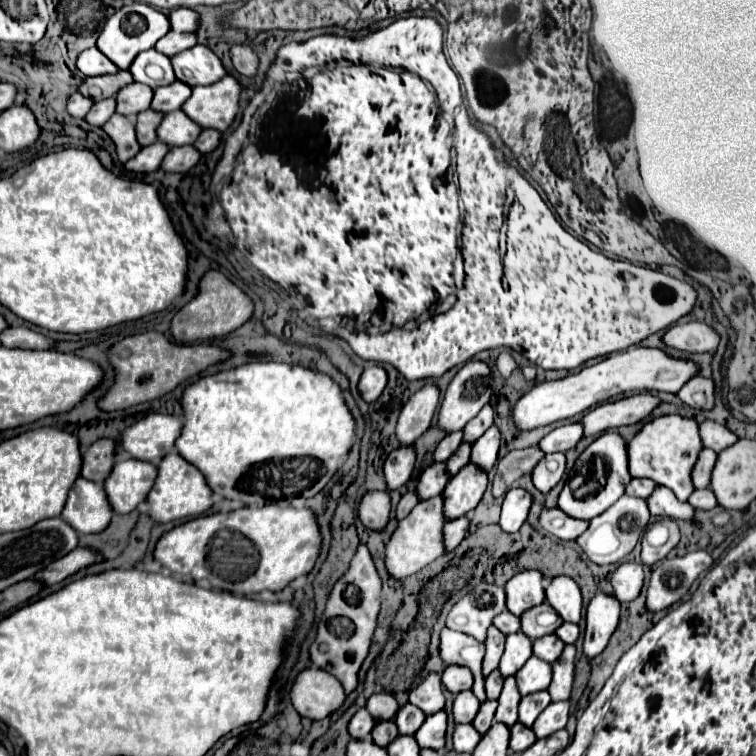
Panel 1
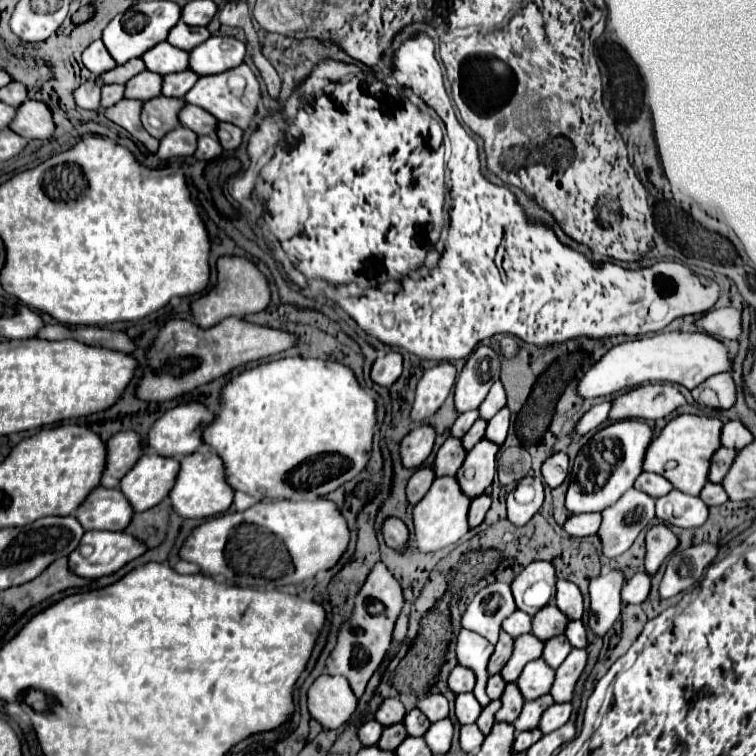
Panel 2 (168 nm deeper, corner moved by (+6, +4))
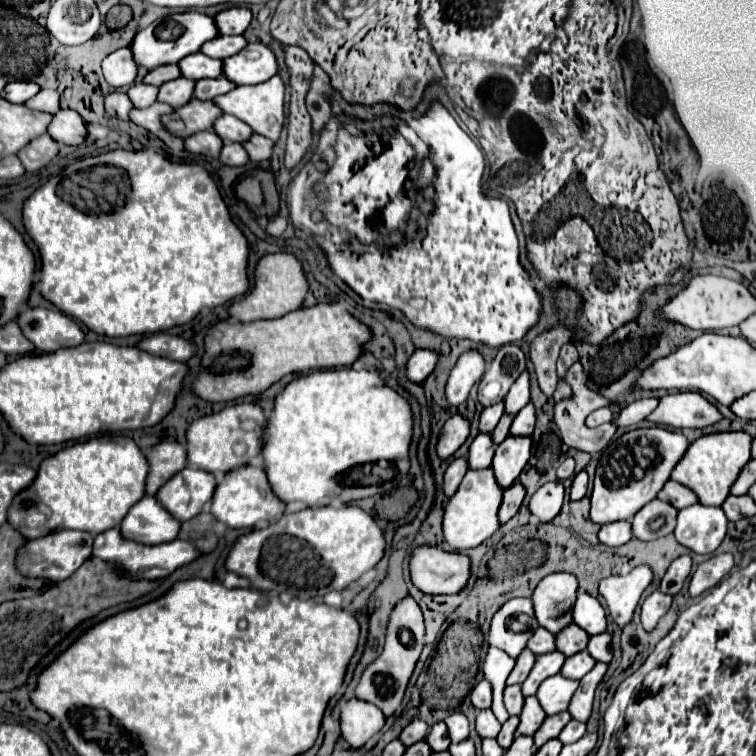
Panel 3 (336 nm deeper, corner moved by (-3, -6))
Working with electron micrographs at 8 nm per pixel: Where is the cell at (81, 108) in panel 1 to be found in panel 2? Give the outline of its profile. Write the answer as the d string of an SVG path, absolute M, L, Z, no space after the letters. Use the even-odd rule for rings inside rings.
M86 82L86 84L78 86L72 96L80 108L98 110L98 106L100 106L100 84L98 82Z

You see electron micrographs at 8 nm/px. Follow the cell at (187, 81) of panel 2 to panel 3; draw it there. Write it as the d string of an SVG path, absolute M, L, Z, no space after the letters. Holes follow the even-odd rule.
M225 76L215 78L215 80L197 80L195 98L199 98L199 100L211 100L211 98L221 96L225 92L231 92L233 88L237 88L237 84L231 82L231 80L227 80Z

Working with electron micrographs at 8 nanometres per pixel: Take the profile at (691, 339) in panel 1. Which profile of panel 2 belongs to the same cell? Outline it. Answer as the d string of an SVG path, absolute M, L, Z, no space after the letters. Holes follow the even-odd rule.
M734 308L708 310L694 322L696 330L702 330L720 340L736 340L740 334L740 312Z

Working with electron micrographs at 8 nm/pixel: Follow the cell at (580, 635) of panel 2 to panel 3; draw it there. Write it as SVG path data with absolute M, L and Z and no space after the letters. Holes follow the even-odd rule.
M603 632L603 634L597 634L597 636L591 636L589 644L587 644L587 650L589 654L597 660L597 662L605 662L609 664L613 654L611 654L611 634Z

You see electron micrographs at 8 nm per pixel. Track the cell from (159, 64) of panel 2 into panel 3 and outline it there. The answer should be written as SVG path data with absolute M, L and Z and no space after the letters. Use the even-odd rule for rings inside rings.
M201 52L187 56L185 60L179 62L179 68L185 78L191 80L201 80L201 78L219 78L223 76L223 60L209 58Z

